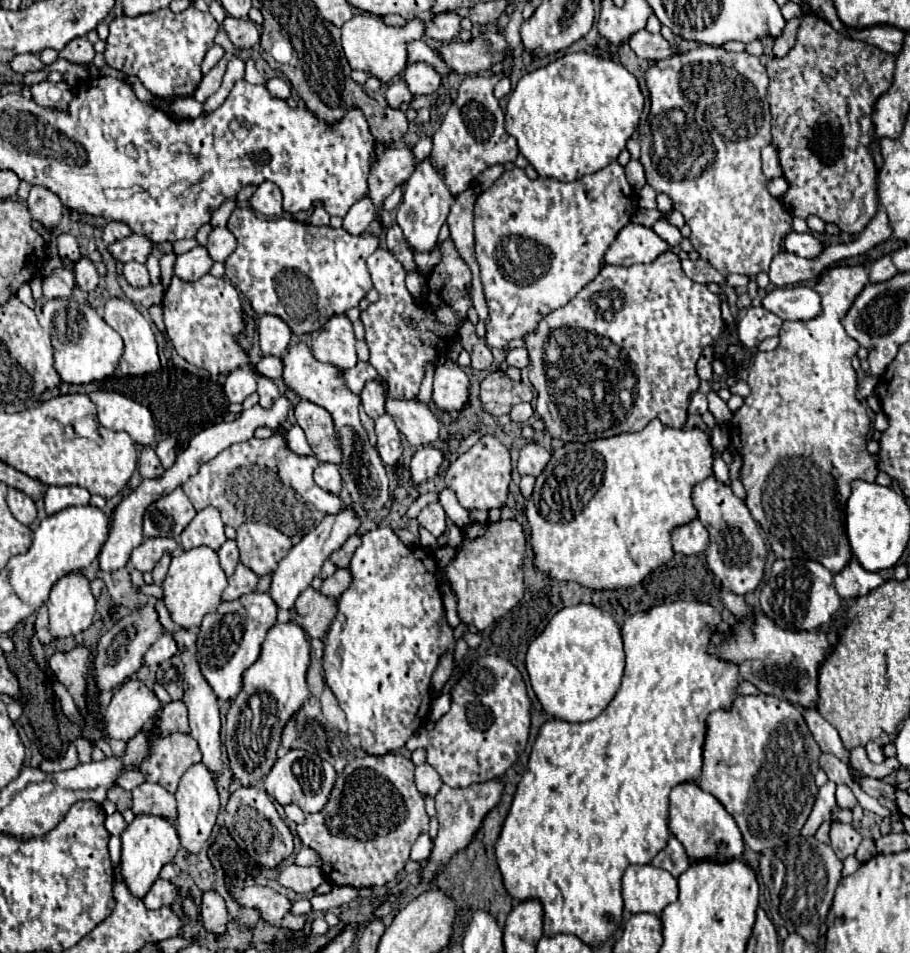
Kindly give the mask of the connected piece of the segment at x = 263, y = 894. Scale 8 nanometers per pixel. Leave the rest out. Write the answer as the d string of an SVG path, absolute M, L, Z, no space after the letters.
M265 885L251 887L229 887L229 895L241 905L249 909L257 909L261 919L271 927L281 929L303 929L309 921L307 915L293 915L291 901Z

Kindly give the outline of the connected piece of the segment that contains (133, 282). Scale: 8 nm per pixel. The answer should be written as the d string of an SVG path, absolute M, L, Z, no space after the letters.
M135 261L125 263L123 275L131 287L147 287L149 285L149 273L147 273L145 265L141 265L141 263L135 263Z

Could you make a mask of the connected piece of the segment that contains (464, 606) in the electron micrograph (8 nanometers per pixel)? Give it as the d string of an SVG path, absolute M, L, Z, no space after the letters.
M515 519L497 521L487 525L469 525L457 557L445 567L451 589L457 595L457 613L465 623L477 629L489 627L495 619L503 617L523 599L523 555L525 535Z

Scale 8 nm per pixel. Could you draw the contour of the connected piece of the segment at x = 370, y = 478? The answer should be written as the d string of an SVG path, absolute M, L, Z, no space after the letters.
M297 343L285 355L285 383L299 397L331 413L335 423L335 433L341 445L341 455L343 455L343 461L339 463L339 471L341 471L345 489L353 499L353 505L369 515L383 509L383 505L389 501L389 477L379 453L375 451L375 447L371 447L369 435L359 421L359 413L357 413L359 397L349 393L345 385L341 385L341 373L337 373L333 365L321 365L303 343Z

